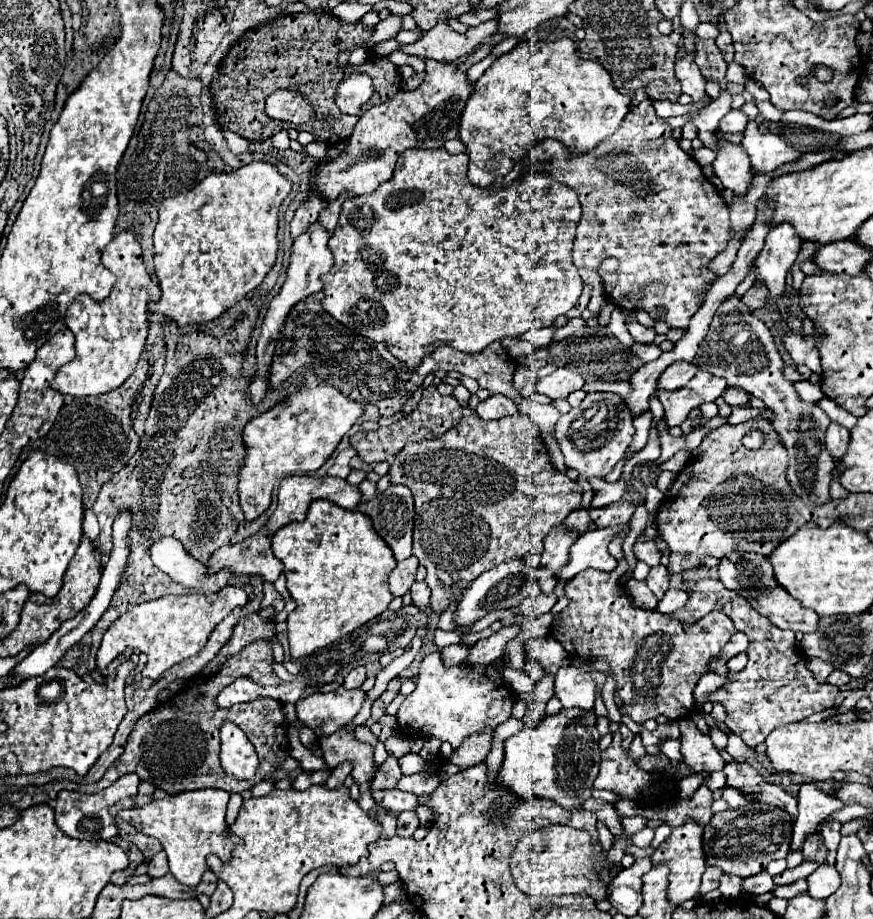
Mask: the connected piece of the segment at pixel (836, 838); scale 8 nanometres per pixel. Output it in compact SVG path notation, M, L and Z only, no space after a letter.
M828 818L828 822L826 822L826 826L822 828L822 840L824 840L824 844L826 844L826 848L830 850L830 852L834 852L836 848L838 848L838 842L840 842L840 822L836 822L836 820L832 820L832 818Z

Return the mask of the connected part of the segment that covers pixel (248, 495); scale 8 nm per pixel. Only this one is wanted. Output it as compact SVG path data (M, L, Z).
M306 372L292 384L286 404L278 404L266 414L260 414L244 428L244 442L248 446L244 466L240 468L240 506L246 520L256 520L270 508L272 490L276 480L294 474L318 470L328 456L336 450L342 436L356 424L364 408L350 402L338 388L320 382L314 374Z

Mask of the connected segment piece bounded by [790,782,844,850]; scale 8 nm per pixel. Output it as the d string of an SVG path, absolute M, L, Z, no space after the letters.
M800 782L798 792L798 818L792 830L792 844L790 850L800 850L802 842L808 834L816 832L816 826L834 810L840 810L844 804L830 794L816 788L814 782Z

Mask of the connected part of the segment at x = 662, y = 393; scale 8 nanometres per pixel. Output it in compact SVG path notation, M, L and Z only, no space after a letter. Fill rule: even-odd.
M698 370L690 380L690 386L680 390L664 390L658 388L656 396L664 406L664 418L668 426L680 426L692 408L698 408L704 402L714 402L728 388L724 378L718 378L706 370Z

